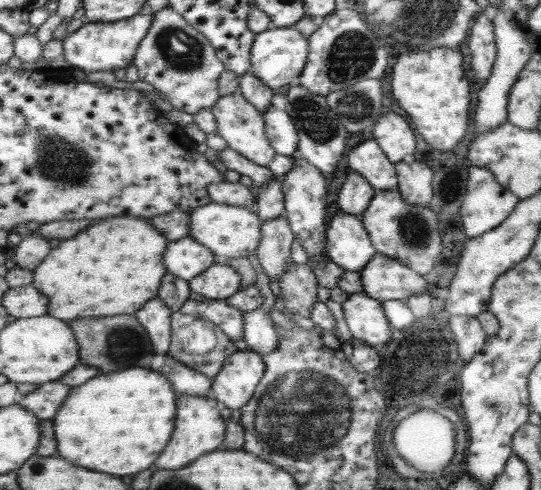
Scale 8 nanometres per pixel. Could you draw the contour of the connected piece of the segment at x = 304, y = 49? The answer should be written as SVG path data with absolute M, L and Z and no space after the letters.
M273 27L256 33L251 46L251 68L249 72L265 83L267 87L278 90L285 84L294 84L299 78L309 54L307 37L295 27Z

